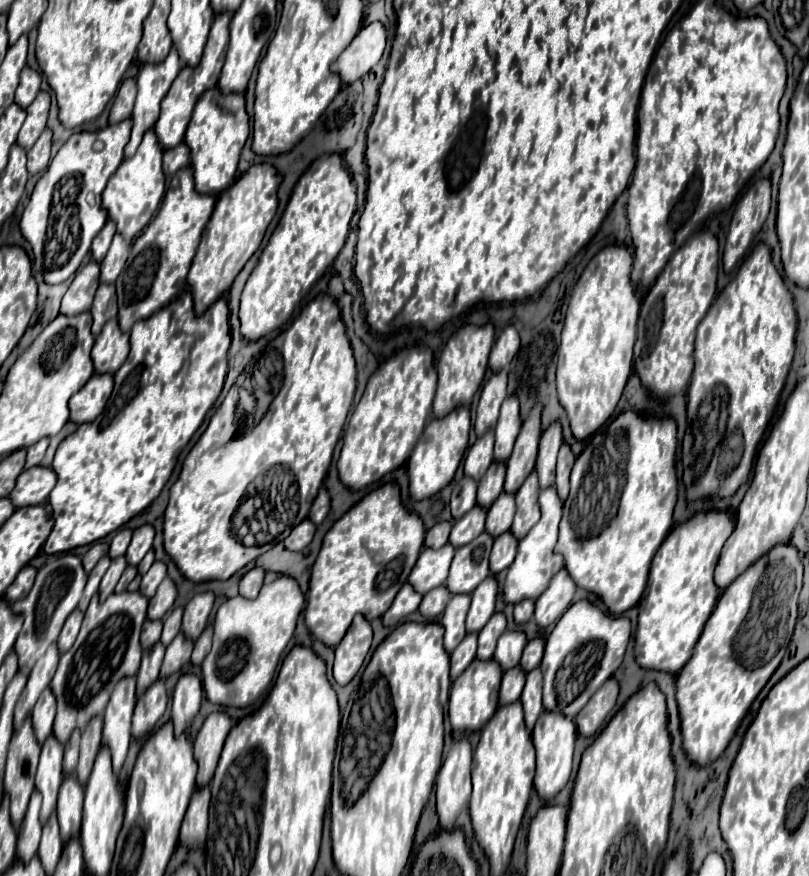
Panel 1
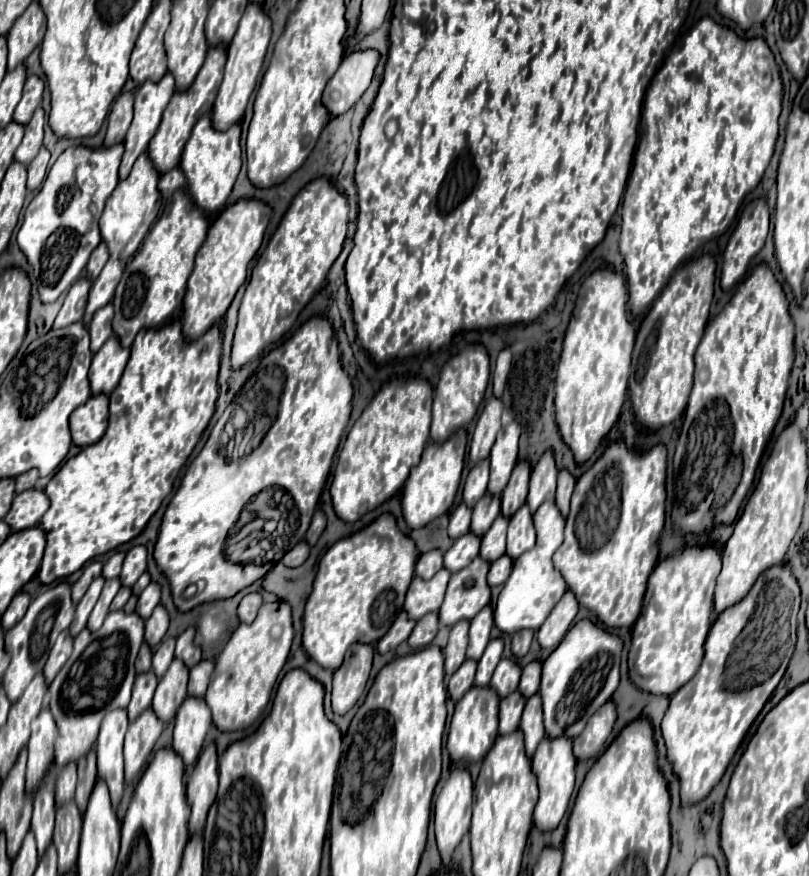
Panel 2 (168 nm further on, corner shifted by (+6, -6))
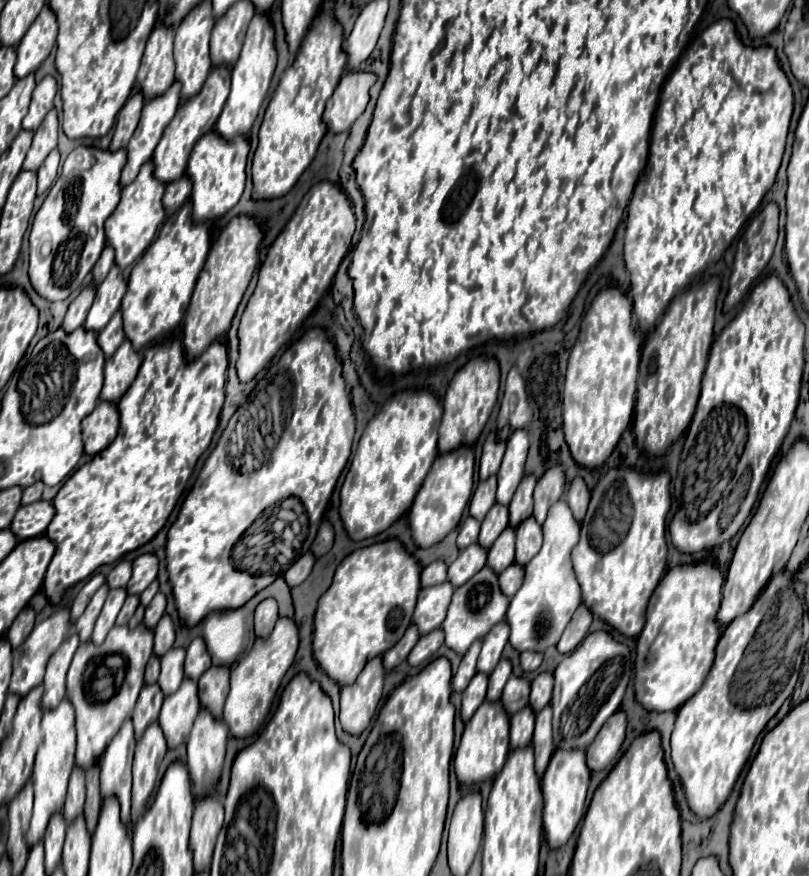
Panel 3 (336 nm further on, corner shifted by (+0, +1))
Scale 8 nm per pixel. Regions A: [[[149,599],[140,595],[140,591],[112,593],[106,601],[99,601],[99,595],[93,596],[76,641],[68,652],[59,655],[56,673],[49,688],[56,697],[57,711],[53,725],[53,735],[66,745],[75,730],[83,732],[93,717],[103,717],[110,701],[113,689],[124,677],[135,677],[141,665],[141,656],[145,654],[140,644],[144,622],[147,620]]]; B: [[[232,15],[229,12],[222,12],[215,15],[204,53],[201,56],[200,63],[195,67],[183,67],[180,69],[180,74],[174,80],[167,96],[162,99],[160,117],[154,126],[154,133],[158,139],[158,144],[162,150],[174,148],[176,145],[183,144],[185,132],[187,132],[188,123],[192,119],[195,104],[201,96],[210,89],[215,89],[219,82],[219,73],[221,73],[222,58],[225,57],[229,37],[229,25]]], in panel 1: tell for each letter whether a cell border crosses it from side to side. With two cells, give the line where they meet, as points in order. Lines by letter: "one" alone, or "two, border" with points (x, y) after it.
A: one
B: one

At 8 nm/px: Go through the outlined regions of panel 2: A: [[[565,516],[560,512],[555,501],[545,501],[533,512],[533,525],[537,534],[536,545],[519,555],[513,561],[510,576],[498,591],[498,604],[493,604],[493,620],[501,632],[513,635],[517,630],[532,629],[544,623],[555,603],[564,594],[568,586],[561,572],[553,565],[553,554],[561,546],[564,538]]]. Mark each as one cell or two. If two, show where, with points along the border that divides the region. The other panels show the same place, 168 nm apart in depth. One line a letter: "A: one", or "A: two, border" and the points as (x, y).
A: one

